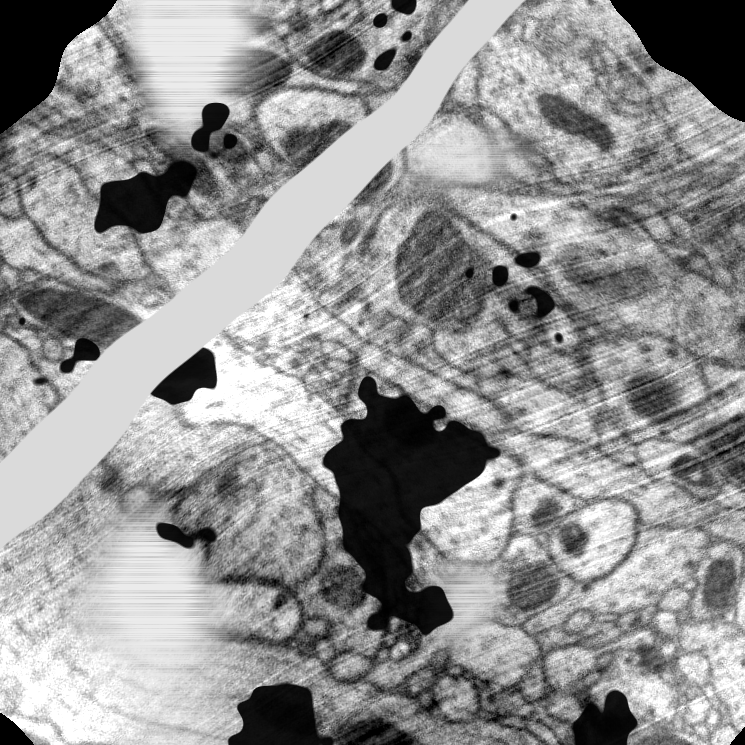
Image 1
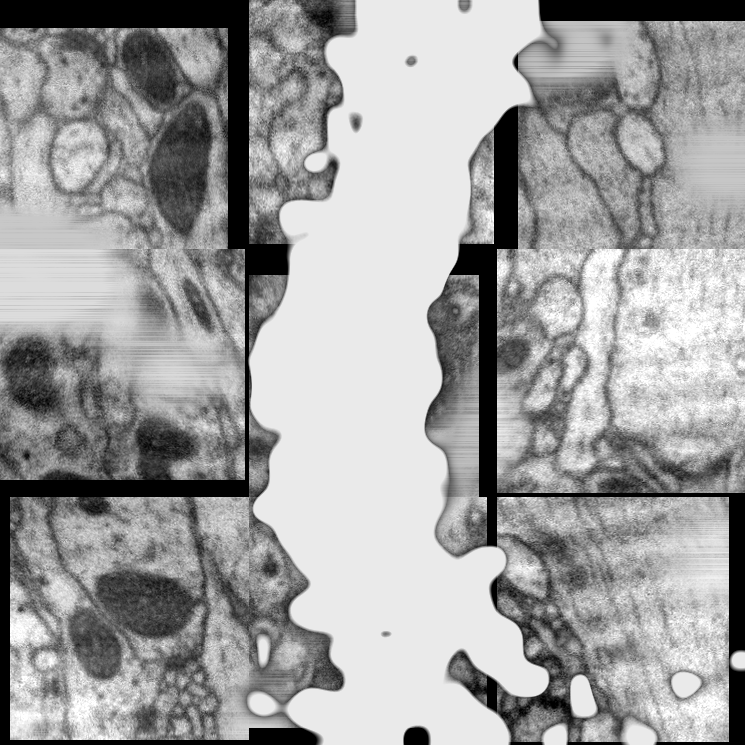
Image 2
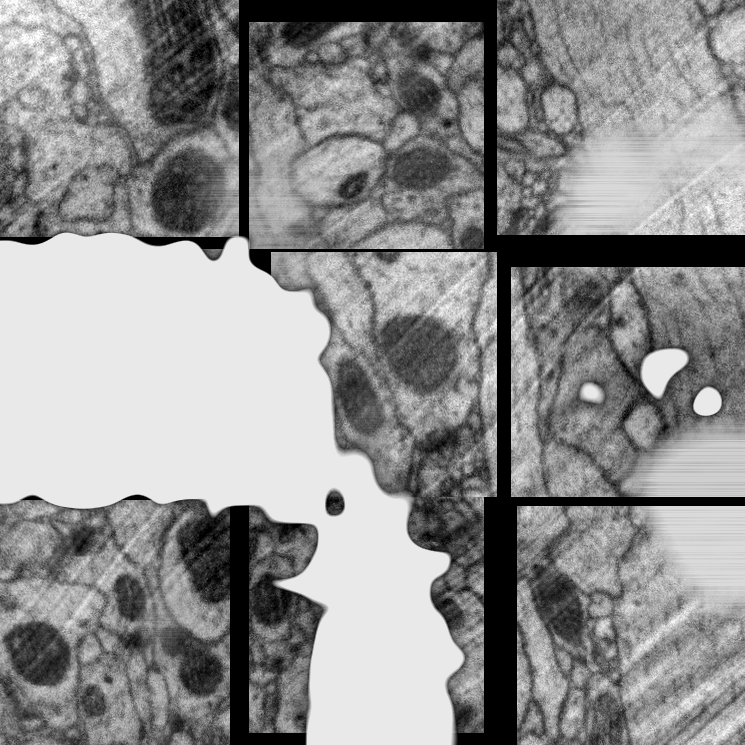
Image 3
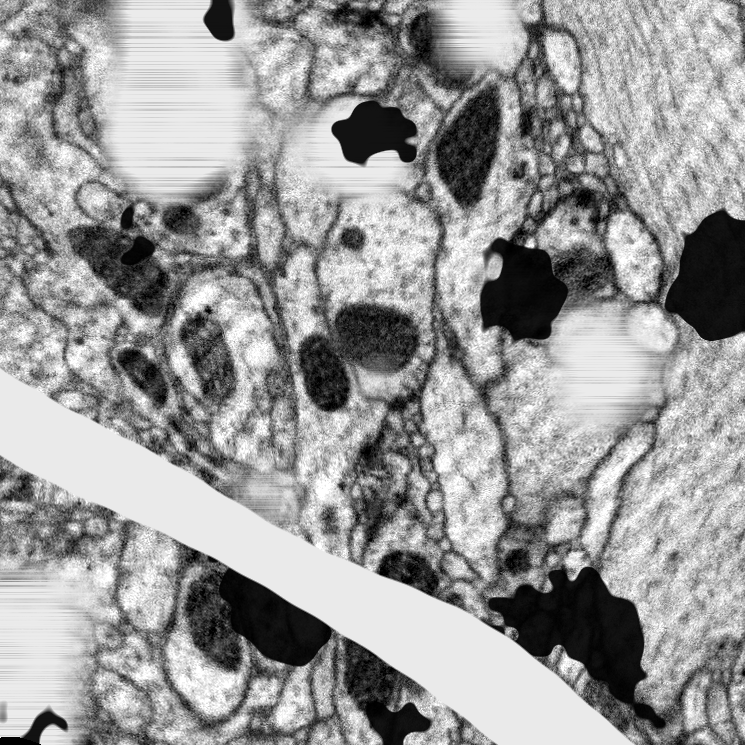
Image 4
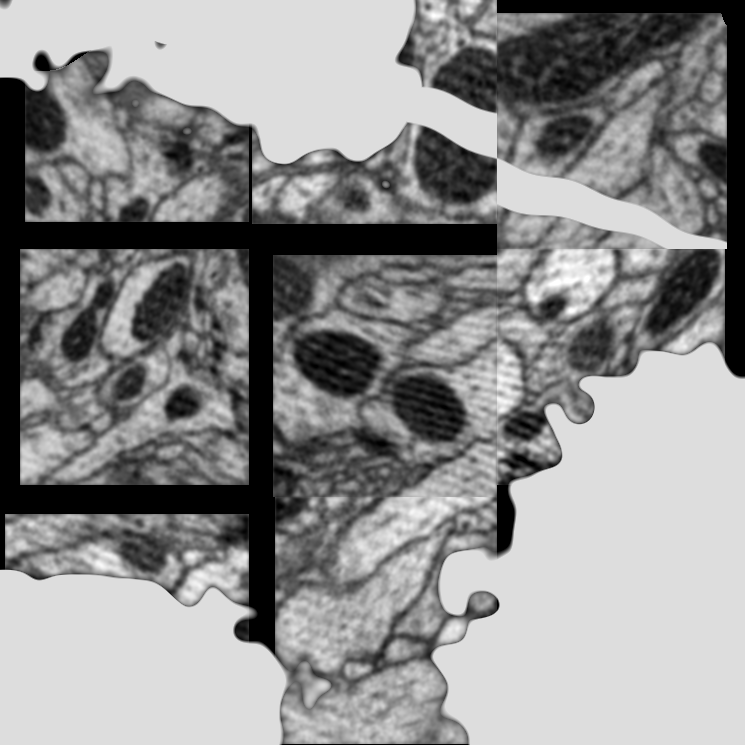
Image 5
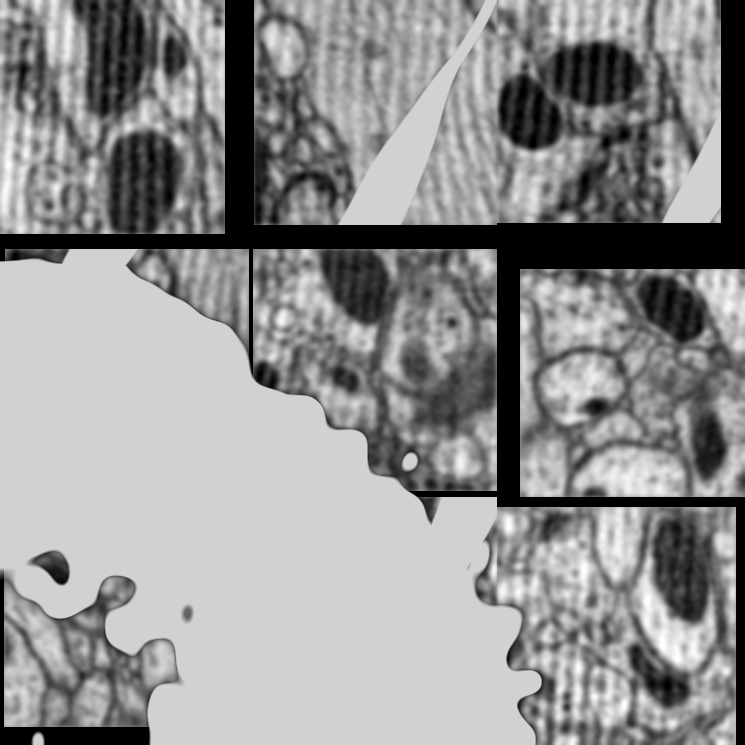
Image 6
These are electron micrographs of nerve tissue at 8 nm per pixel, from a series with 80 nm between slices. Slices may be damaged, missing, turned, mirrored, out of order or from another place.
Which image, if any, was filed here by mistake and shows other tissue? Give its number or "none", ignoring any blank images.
none

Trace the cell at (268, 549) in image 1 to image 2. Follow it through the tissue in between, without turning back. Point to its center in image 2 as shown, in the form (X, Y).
(593, 142)

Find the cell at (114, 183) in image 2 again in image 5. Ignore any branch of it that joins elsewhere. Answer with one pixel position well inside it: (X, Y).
(529, 341)

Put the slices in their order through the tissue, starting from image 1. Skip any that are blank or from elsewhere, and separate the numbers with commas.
1, 3, 5, 6, 4, 2

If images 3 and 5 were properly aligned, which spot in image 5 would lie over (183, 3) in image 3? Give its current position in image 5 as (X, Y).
(636, 44)

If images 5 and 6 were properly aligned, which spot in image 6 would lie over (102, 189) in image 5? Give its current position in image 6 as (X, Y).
(563, 615)

